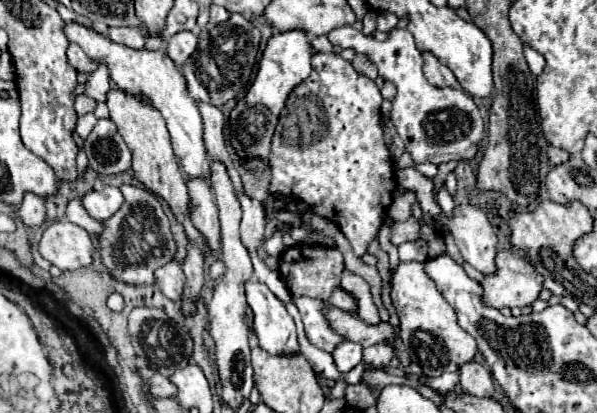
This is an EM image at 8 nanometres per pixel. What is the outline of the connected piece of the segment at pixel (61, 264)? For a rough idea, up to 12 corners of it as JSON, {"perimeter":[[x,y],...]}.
{"perimeter":[[69,220],[45,228],[39,252],[59,270],[91,266],[95,244]]}

